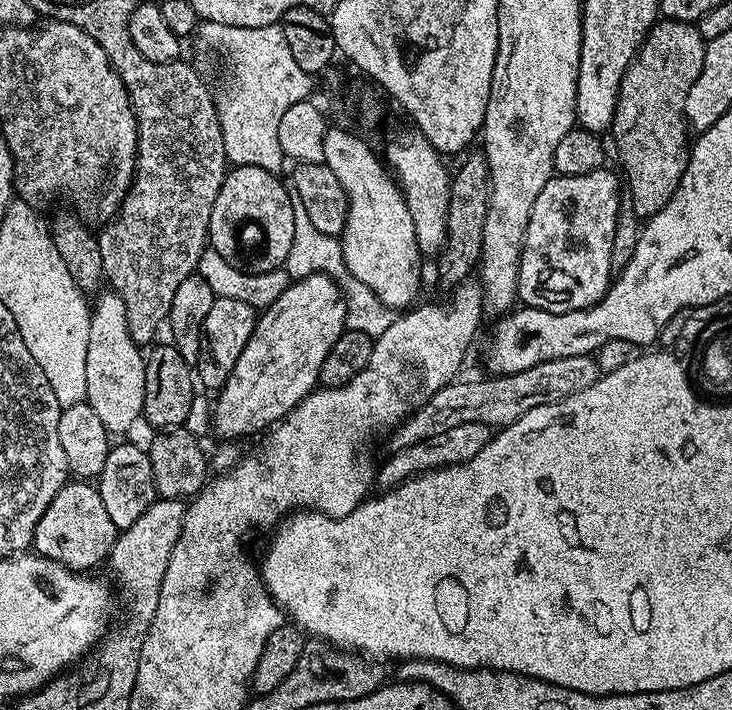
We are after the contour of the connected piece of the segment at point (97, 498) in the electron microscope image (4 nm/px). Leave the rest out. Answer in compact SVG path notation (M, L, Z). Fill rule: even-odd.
M69 482L54 494L54 502L46 506L46 514L38 518L32 548L35 555L50 558L73 572L87 573L96 570L111 556L117 535L118 530L102 502L99 487L92 482Z

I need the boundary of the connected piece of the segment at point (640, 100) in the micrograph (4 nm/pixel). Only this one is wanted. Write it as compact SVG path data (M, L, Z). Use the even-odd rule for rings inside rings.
M661 19L648 32L644 45L636 52L636 57L632 59L622 78L610 137L612 136L613 142L616 143L616 152L620 155L621 166L624 167L622 176L626 181L626 191L633 196L633 210L640 218L658 214L658 210L662 210L662 206L666 206L666 202L674 198L674 190L678 190L682 182L682 174L688 165L690 151L686 94L690 94L690 86L694 86L694 78L702 74L705 43L695 23L686 20Z

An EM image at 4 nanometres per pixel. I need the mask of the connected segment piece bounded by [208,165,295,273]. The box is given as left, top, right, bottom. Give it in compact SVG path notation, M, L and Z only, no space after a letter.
M234 166L225 173L222 186L210 210L208 236L214 236L218 246L218 228L232 228L236 218L244 218L248 224L258 224L264 234L262 254L250 265L252 272L266 273L283 267L294 239L294 215L290 197L278 174L272 174L258 166Z

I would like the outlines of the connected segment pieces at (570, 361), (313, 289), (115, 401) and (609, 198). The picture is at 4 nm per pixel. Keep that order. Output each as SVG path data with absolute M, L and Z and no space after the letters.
M574 354L570 358L547 360L538 366L530 366L530 370L522 370L509 376L496 374L488 378L492 380L461 379L438 390L438 394L434 394L430 402L426 402L402 420L391 433L391 447L399 450L414 446L418 442L424 442L426 438L434 438L434 434L454 430L454 426L462 426L462 422L482 422L489 424L493 430L505 428L518 422L522 414L534 410L534 406L556 404L570 398L570 394L578 394L578 390L586 390L586 386L594 386L601 375L595 355Z
M312 273L308 277L303 277L301 280L292 280L291 284L285 290L280 298L270 307L263 309L259 313L256 329L254 334L250 334L250 342L246 342L246 350L242 350L242 354L238 357L238 362L234 365L234 370L230 374L230 378L226 378L223 388L219 389L217 400L214 400L212 410L212 428L218 435L224 436L225 441L239 441L239 436L252 436L255 432L263 433L265 430L271 429L273 425L284 419L288 413L293 412L305 398L314 391L317 385L320 384L320 371L322 370L322 362L326 362L326 354L330 354L330 346L334 346L334 342L338 342L338 338L344 333L346 322L346 302L344 296L340 292L340 288L335 281L328 275L322 273Z
M101 291L90 308L84 394L86 403L94 410L94 414L98 414L109 434L128 432L132 423L141 419L146 390L145 359L141 345L130 338L130 326L126 326L126 302L122 302L117 292Z
M607 167L594 169L586 174L578 174L577 176L553 175L551 180L546 182L546 186L542 186L542 194L538 194L537 200L534 202L534 210L530 210L530 222L526 226L526 238L524 245L520 251L520 269L518 270L518 300L521 305L529 308L537 308L538 310L546 310L554 314L562 314L570 310L582 310L594 306L608 293L610 277L613 275L611 268L611 243L614 240L615 222L618 221L619 200L622 193L622 180L619 175L616 176L612 172L607 172Z

